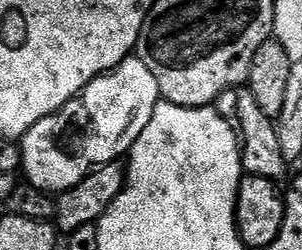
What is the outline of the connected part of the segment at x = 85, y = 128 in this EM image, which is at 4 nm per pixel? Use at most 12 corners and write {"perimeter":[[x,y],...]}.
{"perimeter":[[138,57],[21,140],[30,186],[62,193],[122,160],[161,102]]}

